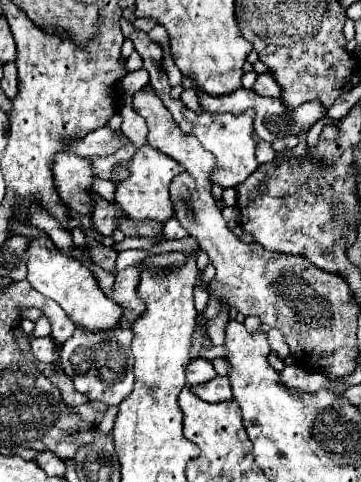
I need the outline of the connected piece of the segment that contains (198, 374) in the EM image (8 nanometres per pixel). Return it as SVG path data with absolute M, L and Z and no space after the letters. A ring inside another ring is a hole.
M196 358L188 364L186 368L186 380L188 384L198 384L198 382L208 382L210 378L214 378L216 372L212 368L212 362L210 360L204 360L204 358Z

